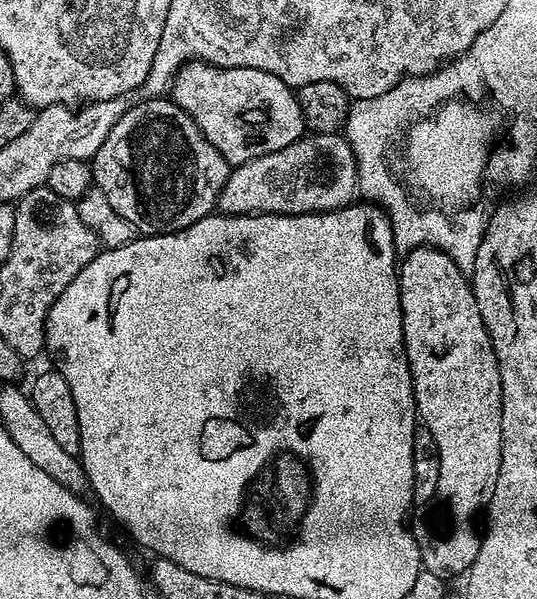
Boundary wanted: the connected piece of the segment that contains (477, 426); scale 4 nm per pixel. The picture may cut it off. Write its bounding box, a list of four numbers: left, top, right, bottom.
[398,247,502,579]

